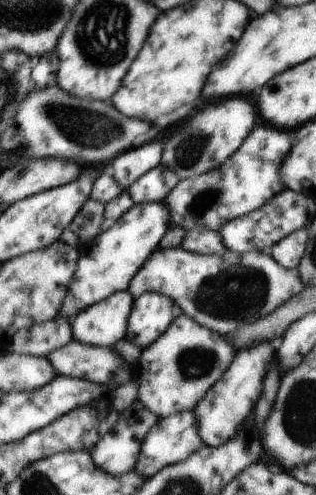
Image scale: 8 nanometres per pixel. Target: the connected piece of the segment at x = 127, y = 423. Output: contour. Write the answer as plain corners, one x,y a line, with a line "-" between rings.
134,400
130,408
126,408
117,415
116,423
110,431
90,449
94,461
113,476
119,476
134,469
137,459
140,457
142,440
148,430
152,430
152,427
157,425
158,420
158,417
149,408
144,407
140,400

